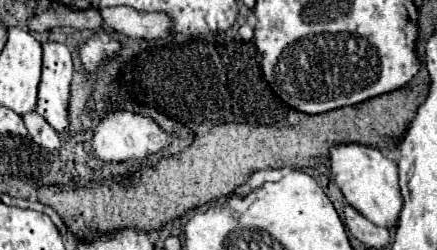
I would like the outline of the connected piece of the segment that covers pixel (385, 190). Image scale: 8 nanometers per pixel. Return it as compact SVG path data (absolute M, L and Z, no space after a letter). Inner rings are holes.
M357 142L347 144L333 144L329 150L329 168L333 174L335 184L341 188L345 200L359 210L367 220L377 226L391 228L395 226L399 212L403 208L401 192L399 192L399 176L397 164L383 156L377 148L363 146Z

